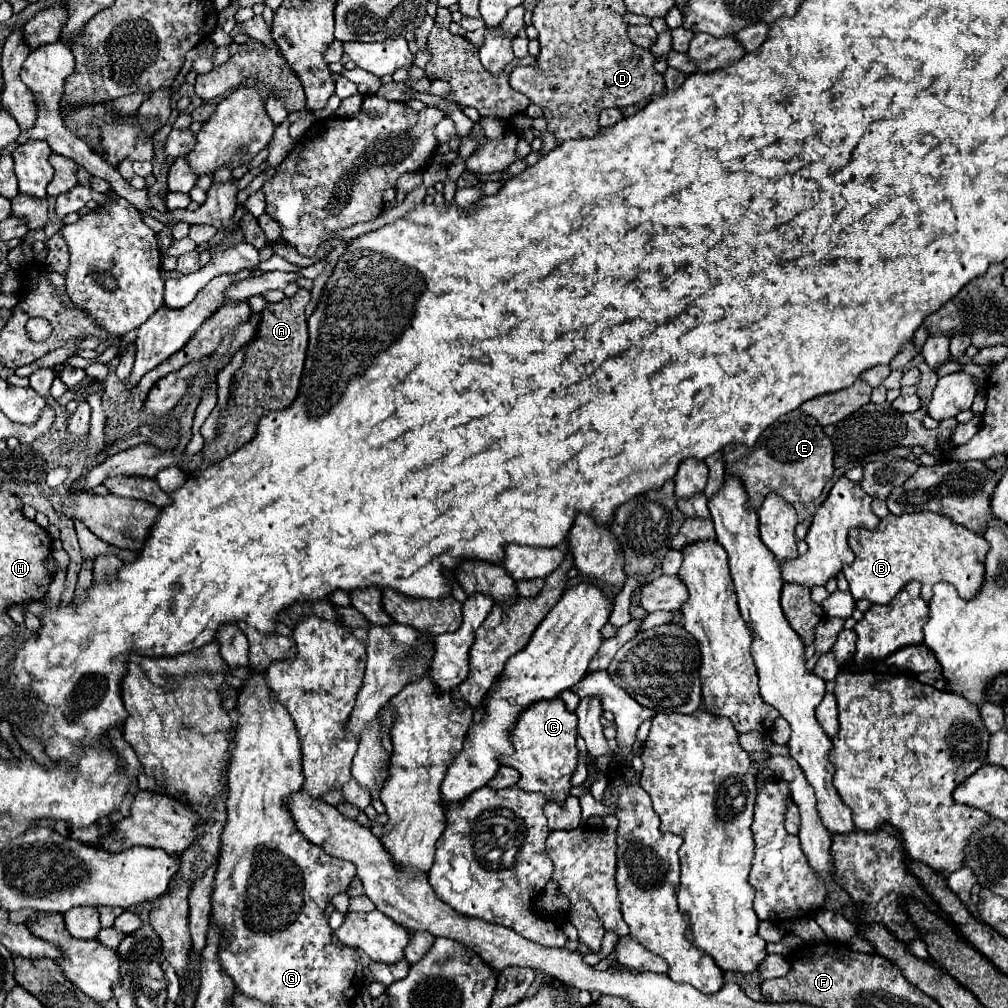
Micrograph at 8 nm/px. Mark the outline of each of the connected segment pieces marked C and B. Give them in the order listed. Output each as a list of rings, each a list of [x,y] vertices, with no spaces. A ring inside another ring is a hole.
[[[561,698],[539,700],[531,704],[527,712],[523,710],[515,730],[511,732],[511,742],[515,746],[513,756],[503,756],[501,764],[519,770],[521,778],[517,786],[523,792],[537,792],[547,796],[551,802],[563,804],[571,790],[571,776],[577,768],[577,716],[569,712]]]
[[[919,512],[907,516],[889,514],[879,522],[875,530],[857,530],[849,534],[849,546],[855,552],[855,562],[843,568],[849,582],[849,592],[855,600],[869,600],[873,604],[889,604],[895,594],[909,582],[921,582],[921,598],[931,600],[931,588],[935,582],[953,584],[963,600],[973,600],[985,580],[985,554],[989,550],[987,540],[955,524],[947,516]]]

